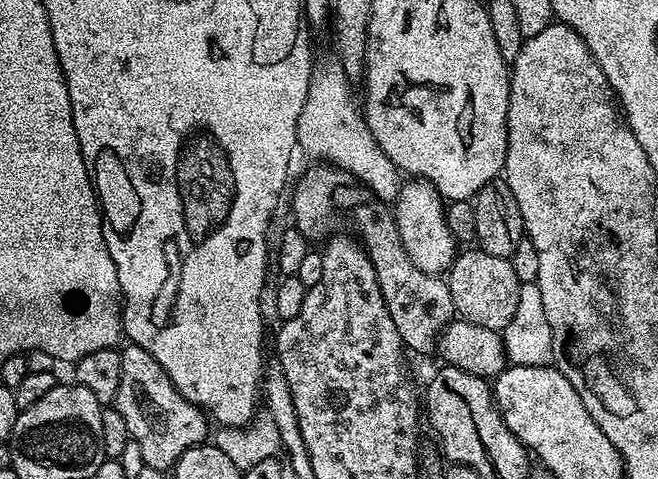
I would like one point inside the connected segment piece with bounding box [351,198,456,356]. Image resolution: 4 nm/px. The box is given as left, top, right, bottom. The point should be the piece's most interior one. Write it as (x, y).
(420, 303)

